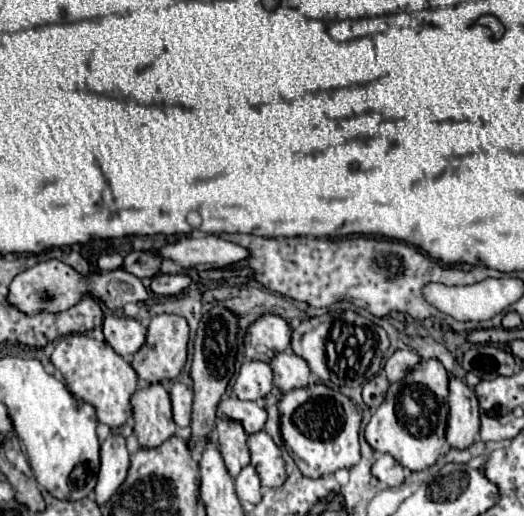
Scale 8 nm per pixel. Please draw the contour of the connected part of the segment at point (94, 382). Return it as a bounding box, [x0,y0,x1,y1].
[50,334,138,430]

